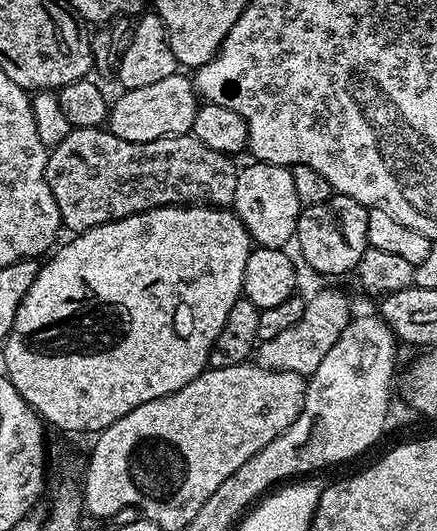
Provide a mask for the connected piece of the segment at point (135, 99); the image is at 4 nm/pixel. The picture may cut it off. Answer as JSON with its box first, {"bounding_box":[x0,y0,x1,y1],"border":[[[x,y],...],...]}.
{"bounding_box":[109,73,200,143],"border":[[[176,73],[163,78],[162,81],[153,81],[153,85],[141,85],[132,87],[122,92],[124,95],[119,100],[112,102],[109,107],[109,129],[117,137],[125,141],[134,143],[144,143],[145,141],[157,141],[166,135],[186,135],[192,130],[194,117],[197,113],[200,100],[197,98],[194,82],[187,79],[182,73]]]}

